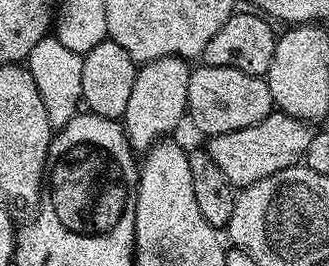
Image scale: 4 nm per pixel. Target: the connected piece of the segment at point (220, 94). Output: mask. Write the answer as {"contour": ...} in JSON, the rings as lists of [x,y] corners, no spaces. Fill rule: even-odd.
{"contour":[[[199,64],[188,79],[188,121],[191,121],[207,138],[221,133],[240,131],[260,123],[269,113],[275,112],[272,91],[268,91],[265,76],[248,75],[236,67],[216,67]]]}

